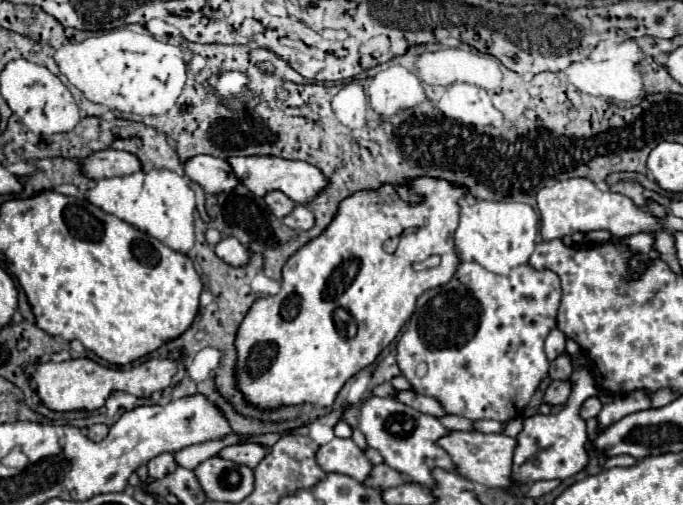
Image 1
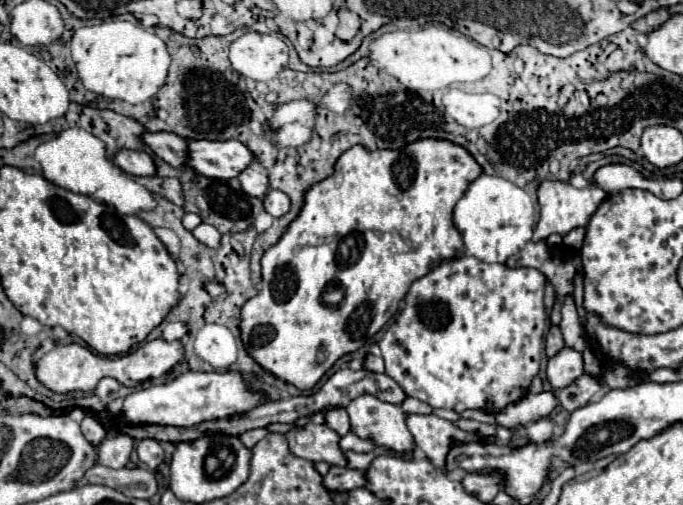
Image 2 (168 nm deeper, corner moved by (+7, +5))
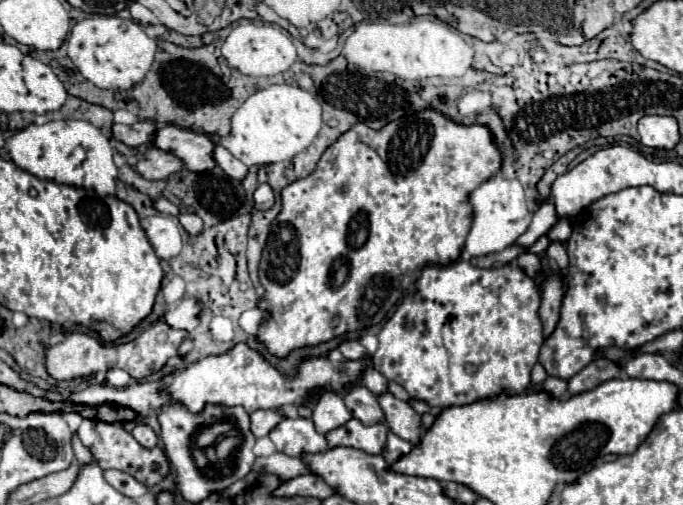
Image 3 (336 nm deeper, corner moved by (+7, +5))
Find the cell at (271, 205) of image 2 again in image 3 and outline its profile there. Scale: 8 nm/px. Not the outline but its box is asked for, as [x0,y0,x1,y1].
[253,183,275,211]

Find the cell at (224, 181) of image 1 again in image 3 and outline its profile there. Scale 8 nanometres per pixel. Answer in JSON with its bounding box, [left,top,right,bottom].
[111,121,155,149]

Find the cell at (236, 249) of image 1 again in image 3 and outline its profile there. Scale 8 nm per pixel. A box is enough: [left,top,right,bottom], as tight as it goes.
[179,213,203,235]

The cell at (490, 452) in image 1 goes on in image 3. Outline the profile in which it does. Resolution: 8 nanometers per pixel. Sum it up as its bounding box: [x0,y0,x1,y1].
[377,391,421,445]

